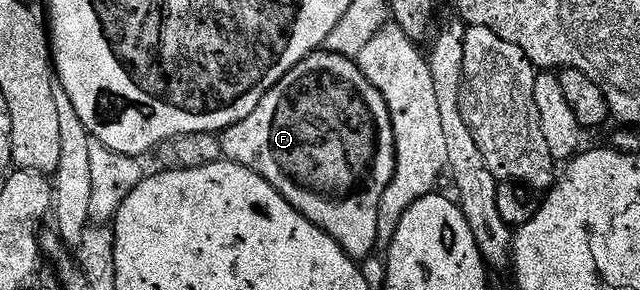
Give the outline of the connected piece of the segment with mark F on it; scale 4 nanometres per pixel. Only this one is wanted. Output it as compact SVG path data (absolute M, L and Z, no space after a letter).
M319 50L306 56L296 66L292 66L292 70L288 70L288 74L284 74L284 78L280 78L280 82L276 82L276 86L272 86L272 90L268 90L268 94L264 94L264 98L260 98L260 106L256 106L256 110L252 110L252 114L248 114L248 118L227 128L225 132L221 133L220 139L225 159L229 160L231 164L239 164L264 177L295 210L300 212L304 218L308 218L308 222L312 222L317 228L330 235L346 251L346 255L351 260L361 262L366 256L375 255L376 249L379 247L380 198L384 198L384 190L394 177L394 127L390 121L390 110L386 106L386 99L382 97L382 93L378 91L377 87L370 83L367 73L359 68L351 57L332 54L325 50Z

